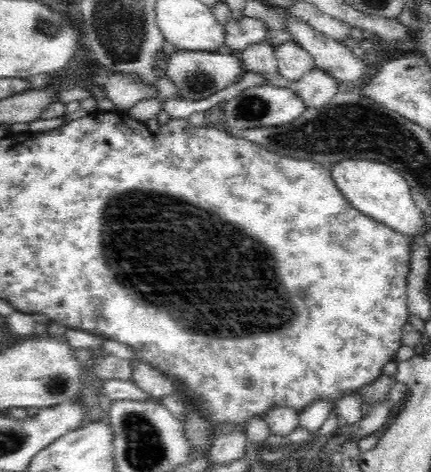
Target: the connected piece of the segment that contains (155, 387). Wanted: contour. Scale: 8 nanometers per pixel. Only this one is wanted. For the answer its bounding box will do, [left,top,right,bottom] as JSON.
[131,361,176,400]

